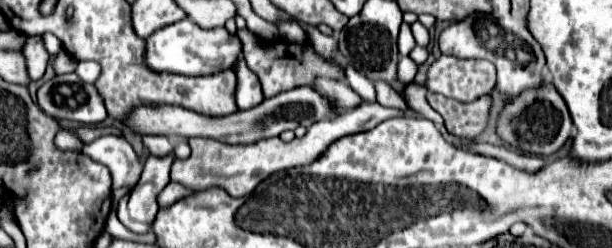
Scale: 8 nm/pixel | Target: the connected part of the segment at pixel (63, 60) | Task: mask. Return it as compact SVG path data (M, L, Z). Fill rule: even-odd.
M61 51L61 53L57 53L57 61L55 61L55 65L53 65L53 69L55 69L55 73L71 73L71 71L75 71L75 67L77 67L77 61L67 53L67 51Z

